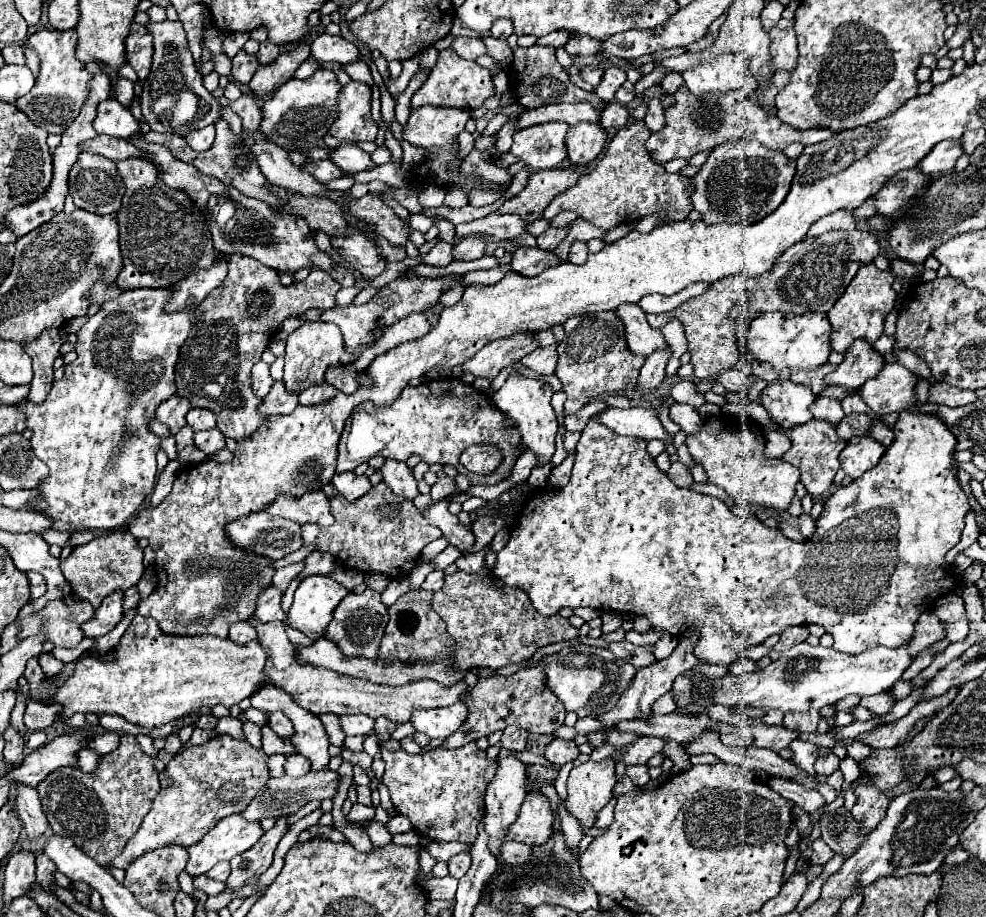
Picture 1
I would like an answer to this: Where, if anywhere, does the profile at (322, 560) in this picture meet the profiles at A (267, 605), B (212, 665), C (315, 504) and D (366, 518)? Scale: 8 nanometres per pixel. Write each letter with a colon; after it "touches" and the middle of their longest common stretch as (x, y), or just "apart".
A: apart
B: apart
C: apart
D: touches (329, 553)

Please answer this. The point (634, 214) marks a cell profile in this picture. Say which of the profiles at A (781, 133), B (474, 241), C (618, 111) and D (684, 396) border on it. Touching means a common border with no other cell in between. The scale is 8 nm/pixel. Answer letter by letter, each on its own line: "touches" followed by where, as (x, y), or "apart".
A: touches (648, 151)
B: apart
C: touches (624, 125)
D: apart

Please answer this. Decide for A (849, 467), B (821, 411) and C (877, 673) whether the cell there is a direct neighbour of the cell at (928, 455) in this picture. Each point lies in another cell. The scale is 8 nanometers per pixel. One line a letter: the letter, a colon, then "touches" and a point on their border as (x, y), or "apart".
A: touches (873, 466)
B: apart
C: touches (870, 647)

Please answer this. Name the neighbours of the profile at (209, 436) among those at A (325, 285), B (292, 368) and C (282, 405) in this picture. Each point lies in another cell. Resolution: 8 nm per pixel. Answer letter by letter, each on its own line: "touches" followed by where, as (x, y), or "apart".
A: touches (220, 430)
B: apart
C: apart

